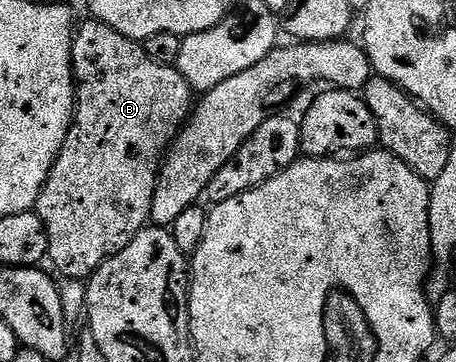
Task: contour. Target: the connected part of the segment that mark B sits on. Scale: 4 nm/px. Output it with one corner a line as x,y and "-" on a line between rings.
99,20
87,21
83,28
81,25
75,31
72,46
76,85
74,123
36,205
38,217
48,230
48,260
54,263
53,271
66,280
83,282
89,281
105,260
120,254
120,250
150,224
158,173
162,171
170,145
192,111
192,89
177,67
152,62
139,41
124,38
124,34
112,30
112,26
104,26

